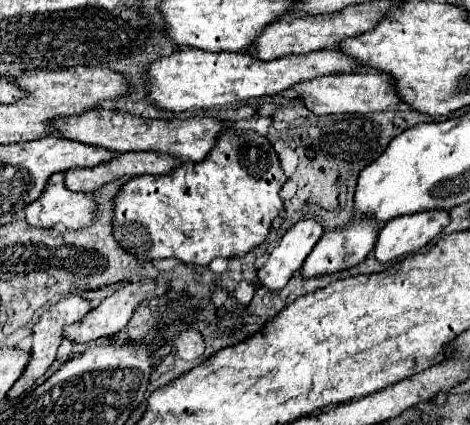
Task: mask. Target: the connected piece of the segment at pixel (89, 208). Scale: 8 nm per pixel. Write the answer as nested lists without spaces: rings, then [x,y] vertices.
[[[59,172],[47,182],[43,196],[25,208],[25,220],[37,228],[85,228],[95,220],[93,196],[67,190],[63,184],[63,174]]]

